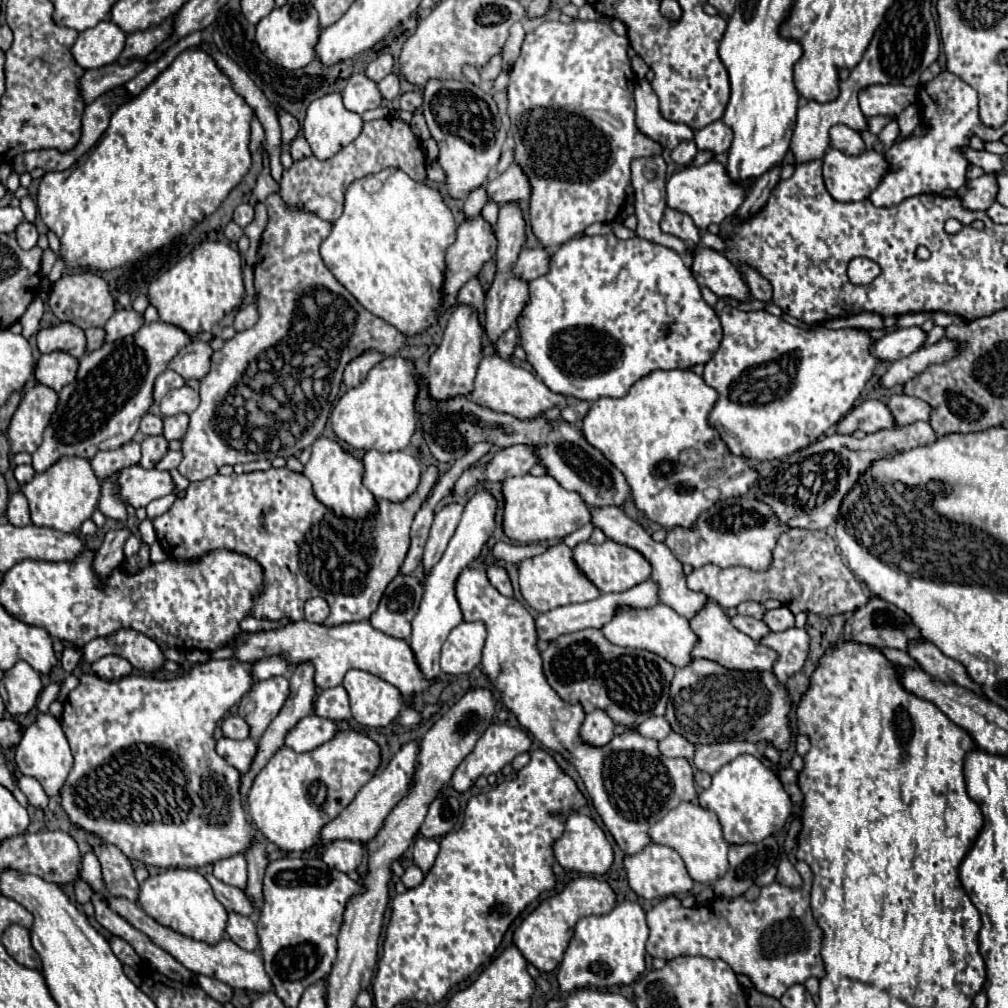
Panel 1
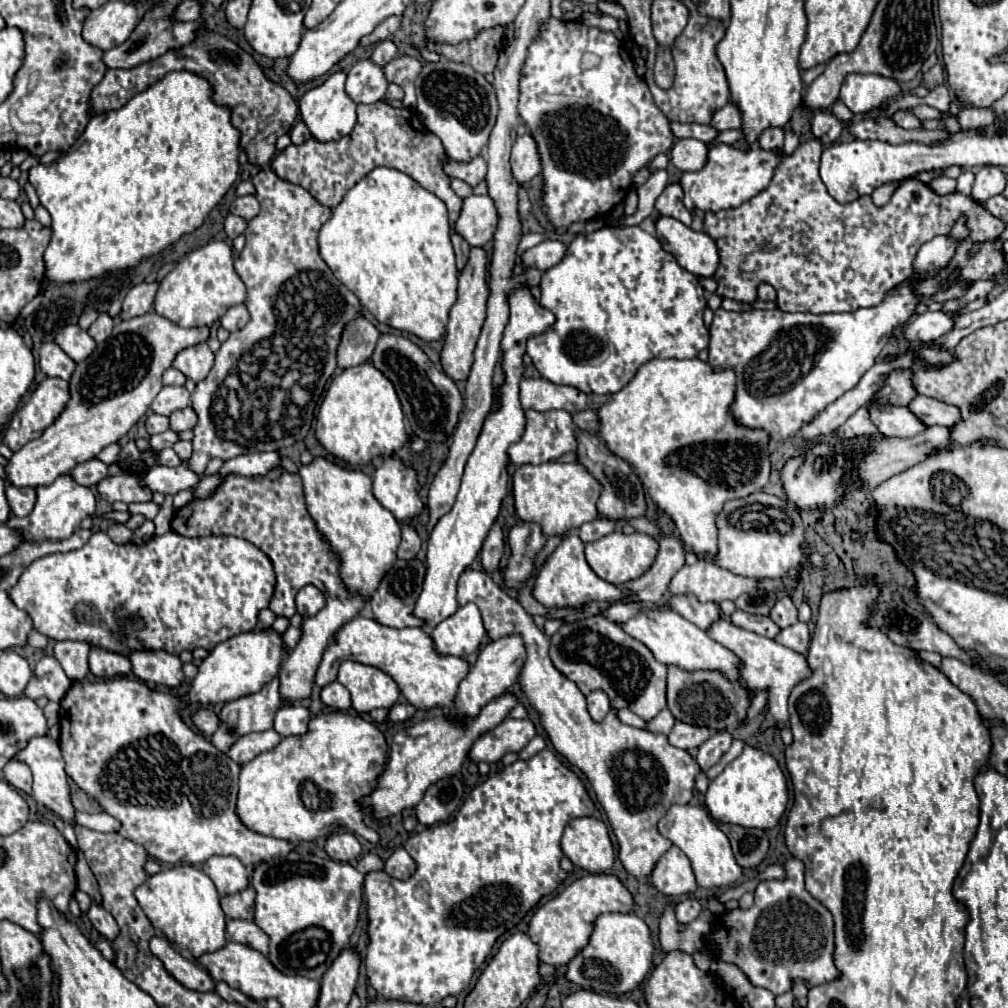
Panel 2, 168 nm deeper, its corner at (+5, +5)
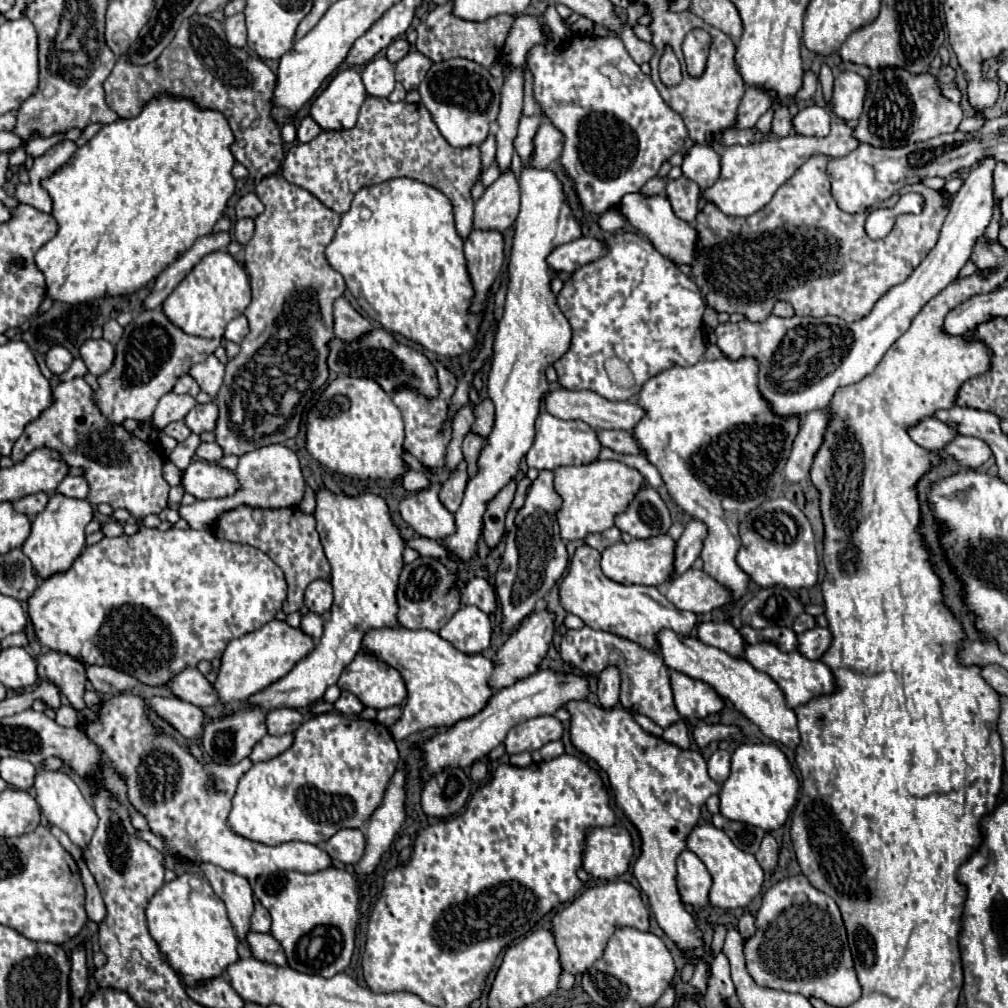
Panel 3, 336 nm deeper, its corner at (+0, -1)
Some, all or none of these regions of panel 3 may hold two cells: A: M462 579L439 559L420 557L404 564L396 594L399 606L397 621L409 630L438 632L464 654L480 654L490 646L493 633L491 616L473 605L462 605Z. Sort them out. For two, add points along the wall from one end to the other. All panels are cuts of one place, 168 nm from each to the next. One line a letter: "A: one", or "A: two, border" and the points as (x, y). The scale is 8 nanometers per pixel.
A: two, border (462, 605), (438, 630), (438, 633)

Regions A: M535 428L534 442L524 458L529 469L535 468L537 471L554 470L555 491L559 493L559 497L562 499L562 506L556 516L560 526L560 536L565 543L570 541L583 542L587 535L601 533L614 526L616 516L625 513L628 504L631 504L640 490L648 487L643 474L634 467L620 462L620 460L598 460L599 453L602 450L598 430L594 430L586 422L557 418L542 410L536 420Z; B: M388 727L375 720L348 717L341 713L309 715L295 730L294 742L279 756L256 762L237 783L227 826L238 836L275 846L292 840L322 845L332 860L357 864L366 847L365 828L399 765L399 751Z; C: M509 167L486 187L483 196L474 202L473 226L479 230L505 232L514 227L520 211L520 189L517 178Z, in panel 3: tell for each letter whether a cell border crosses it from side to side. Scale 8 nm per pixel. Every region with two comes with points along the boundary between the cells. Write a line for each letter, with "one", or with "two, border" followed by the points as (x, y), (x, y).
A: two, border (597, 460), (582, 465), (560, 465), (553, 469)
B: two, border (362, 829), (359, 827), (343, 827), (321, 844)
C: one

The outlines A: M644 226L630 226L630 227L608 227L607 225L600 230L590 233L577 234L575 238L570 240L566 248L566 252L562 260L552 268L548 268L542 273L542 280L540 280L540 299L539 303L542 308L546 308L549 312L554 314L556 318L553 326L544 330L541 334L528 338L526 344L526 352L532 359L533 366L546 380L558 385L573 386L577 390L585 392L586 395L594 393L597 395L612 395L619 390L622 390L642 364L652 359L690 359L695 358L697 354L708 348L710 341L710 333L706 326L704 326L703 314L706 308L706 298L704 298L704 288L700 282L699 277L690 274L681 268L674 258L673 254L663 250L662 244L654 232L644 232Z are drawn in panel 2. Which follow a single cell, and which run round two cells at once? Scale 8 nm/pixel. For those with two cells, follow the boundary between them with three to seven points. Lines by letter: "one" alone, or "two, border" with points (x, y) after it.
A: one

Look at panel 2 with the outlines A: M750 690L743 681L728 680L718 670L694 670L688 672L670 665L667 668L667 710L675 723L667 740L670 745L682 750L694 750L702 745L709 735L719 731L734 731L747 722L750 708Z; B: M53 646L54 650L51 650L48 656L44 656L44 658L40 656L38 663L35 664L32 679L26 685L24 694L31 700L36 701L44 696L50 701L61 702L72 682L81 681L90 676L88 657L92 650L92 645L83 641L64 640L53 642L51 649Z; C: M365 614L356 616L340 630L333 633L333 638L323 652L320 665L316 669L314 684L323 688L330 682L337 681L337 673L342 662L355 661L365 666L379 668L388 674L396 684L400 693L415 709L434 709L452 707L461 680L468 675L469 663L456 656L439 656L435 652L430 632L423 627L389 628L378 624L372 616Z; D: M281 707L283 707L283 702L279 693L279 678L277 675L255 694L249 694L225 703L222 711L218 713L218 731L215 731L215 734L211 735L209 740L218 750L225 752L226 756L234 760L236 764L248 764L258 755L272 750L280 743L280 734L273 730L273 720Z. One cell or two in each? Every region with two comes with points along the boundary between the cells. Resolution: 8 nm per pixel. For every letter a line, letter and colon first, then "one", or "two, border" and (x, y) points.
A: two, border (675, 721), (679, 720), (705, 727), (711, 733)
B: two, border (50, 653), (57, 659), (63, 672), (72, 681)
C: one
D: two, border (272, 729), (245, 733), (226, 752)

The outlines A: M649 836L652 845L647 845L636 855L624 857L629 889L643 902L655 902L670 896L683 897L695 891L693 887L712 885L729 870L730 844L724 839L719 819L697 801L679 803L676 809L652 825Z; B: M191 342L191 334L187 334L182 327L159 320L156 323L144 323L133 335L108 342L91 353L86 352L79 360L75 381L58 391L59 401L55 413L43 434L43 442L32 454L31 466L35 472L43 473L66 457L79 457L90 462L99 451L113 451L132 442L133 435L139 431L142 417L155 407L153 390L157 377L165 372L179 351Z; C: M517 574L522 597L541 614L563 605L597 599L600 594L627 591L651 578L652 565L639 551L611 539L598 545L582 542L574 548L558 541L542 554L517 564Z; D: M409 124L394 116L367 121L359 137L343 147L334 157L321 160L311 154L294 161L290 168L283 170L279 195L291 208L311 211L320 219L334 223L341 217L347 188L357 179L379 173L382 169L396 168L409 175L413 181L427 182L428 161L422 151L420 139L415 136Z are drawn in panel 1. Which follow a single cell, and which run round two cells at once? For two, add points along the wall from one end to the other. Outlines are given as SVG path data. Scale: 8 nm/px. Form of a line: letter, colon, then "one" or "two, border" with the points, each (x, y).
A: two, border (653, 842), (670, 846), (680, 856), (686, 871), (697, 885)
B: one
C: two, border (573, 548), (572, 557), (574, 562), (600, 593)
D: one

